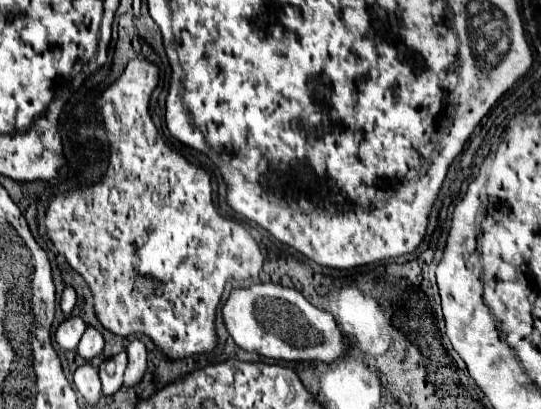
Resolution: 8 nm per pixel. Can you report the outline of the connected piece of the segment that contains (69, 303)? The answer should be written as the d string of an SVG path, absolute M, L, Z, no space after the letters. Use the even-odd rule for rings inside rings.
M65 287L63 291L63 297L61 297L61 311L65 315L69 315L75 307L75 301L77 301L77 295L75 295L75 289L73 287Z

